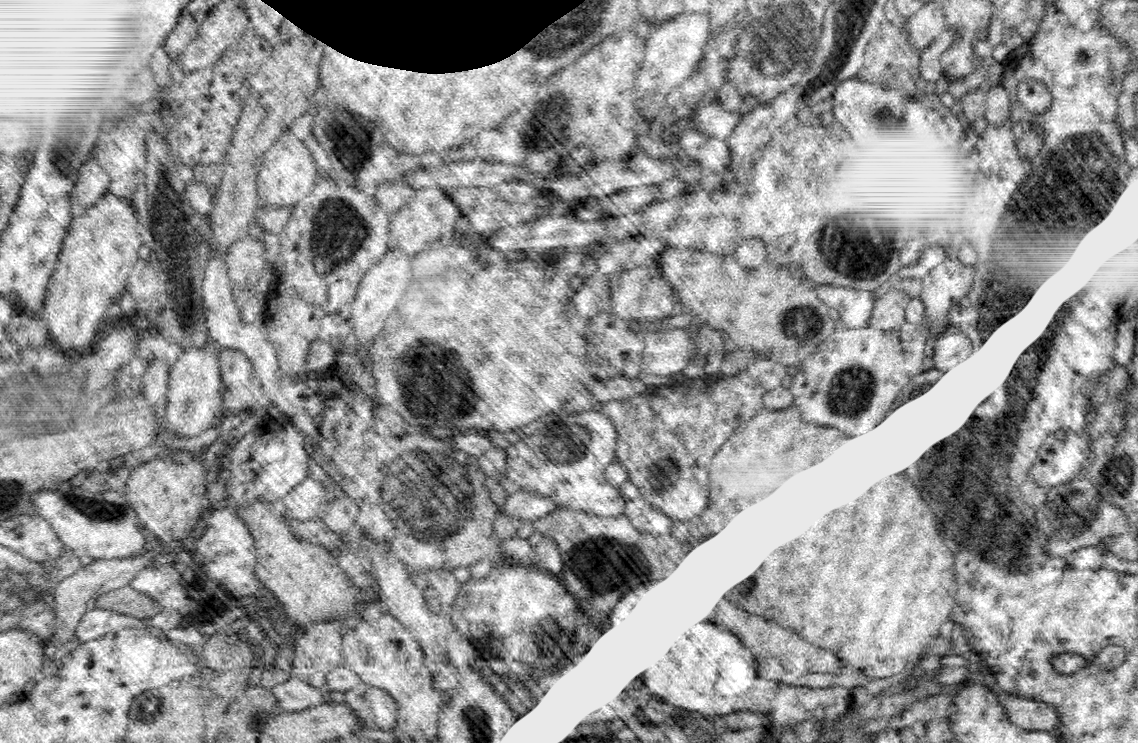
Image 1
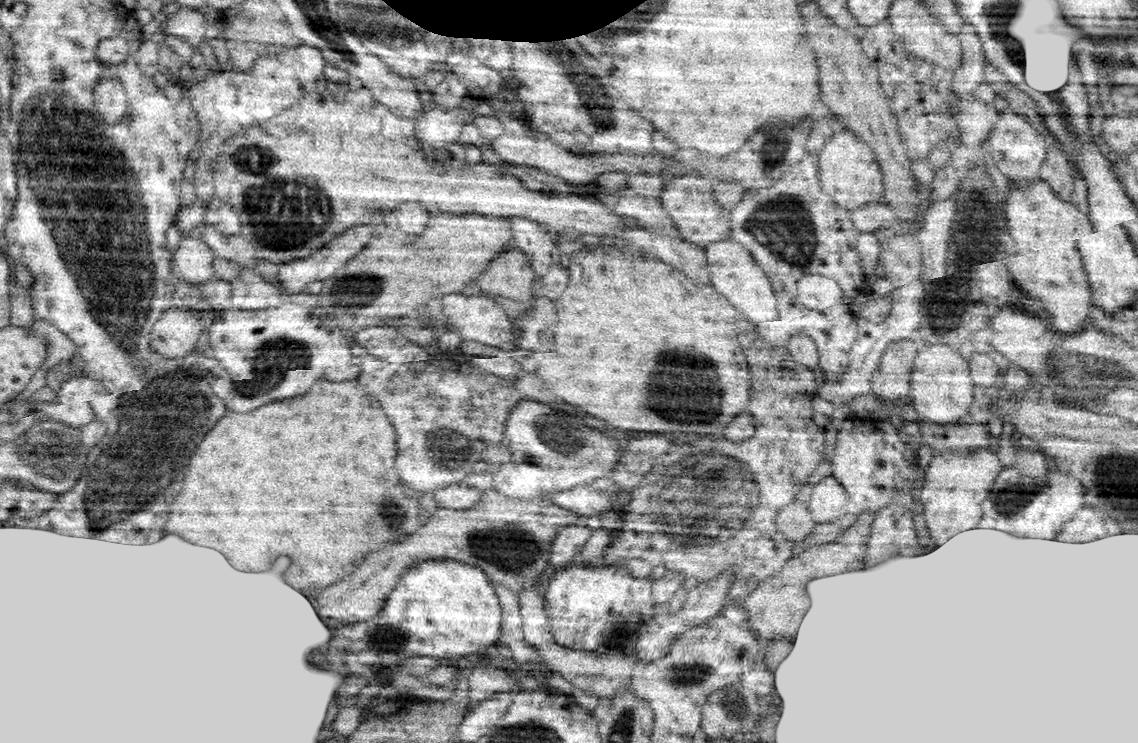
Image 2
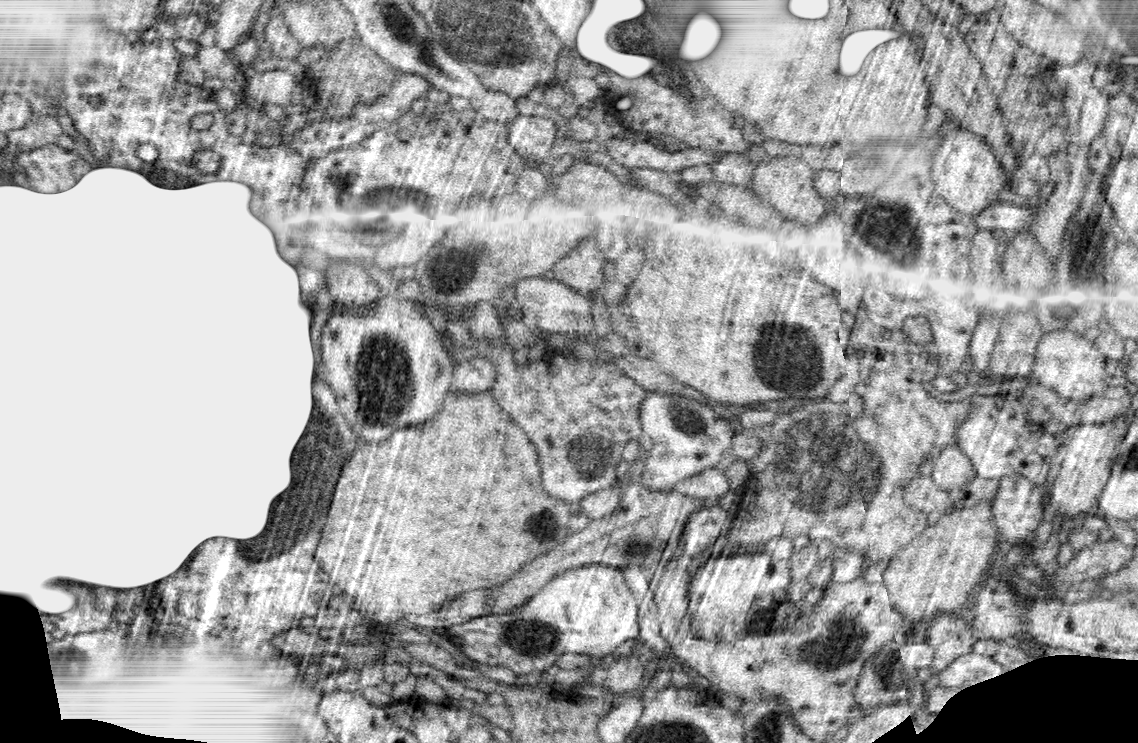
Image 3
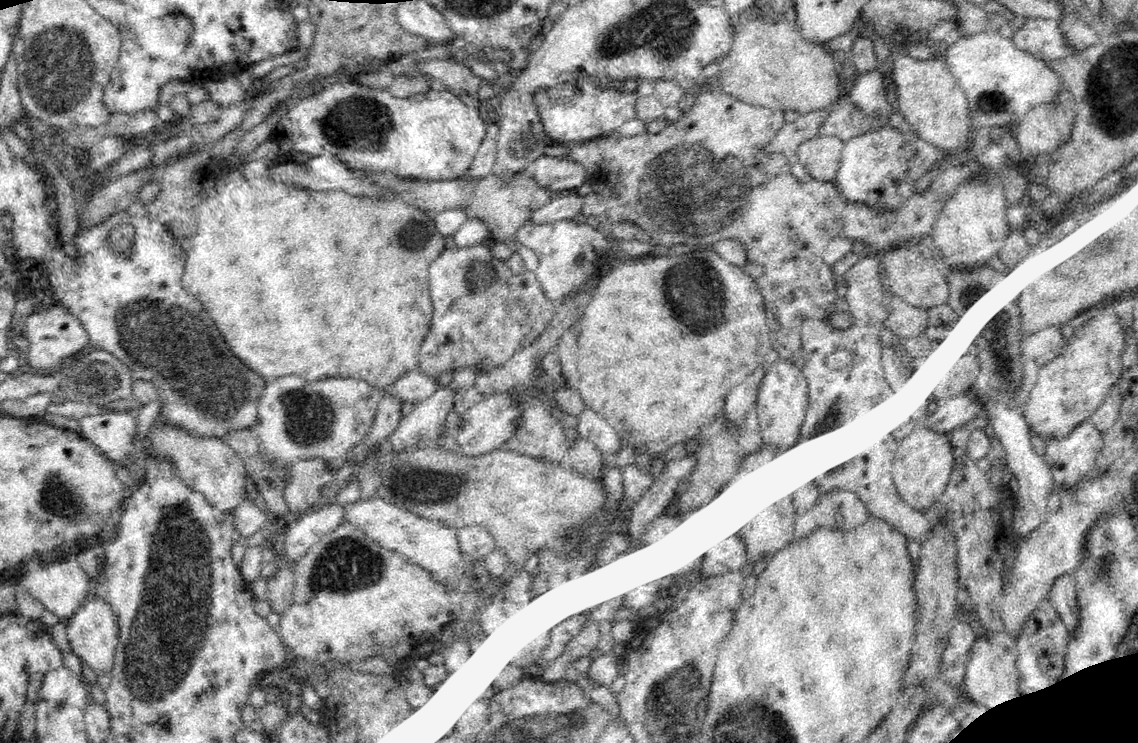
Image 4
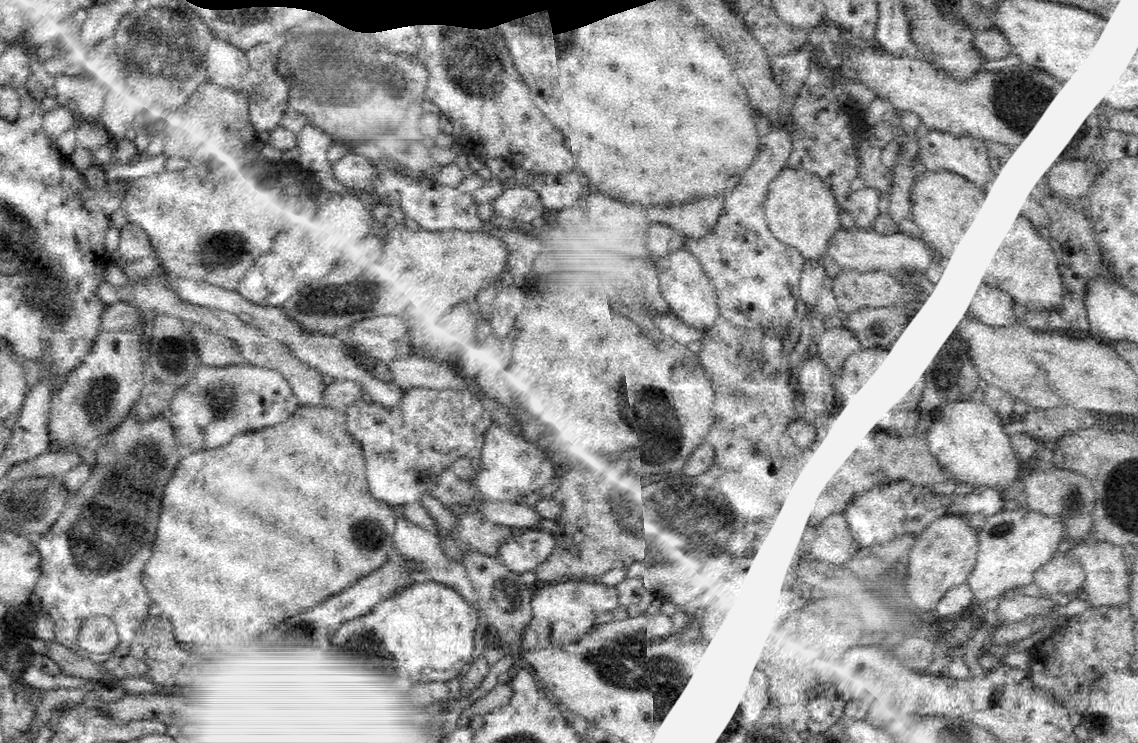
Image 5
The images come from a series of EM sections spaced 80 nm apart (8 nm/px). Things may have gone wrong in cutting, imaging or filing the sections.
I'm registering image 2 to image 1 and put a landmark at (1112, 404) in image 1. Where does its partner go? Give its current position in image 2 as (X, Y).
(35, 357)

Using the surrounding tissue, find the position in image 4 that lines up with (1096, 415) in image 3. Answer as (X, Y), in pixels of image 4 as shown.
(974, 172)

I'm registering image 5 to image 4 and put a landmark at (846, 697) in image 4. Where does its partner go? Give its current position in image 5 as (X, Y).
(645, 40)

